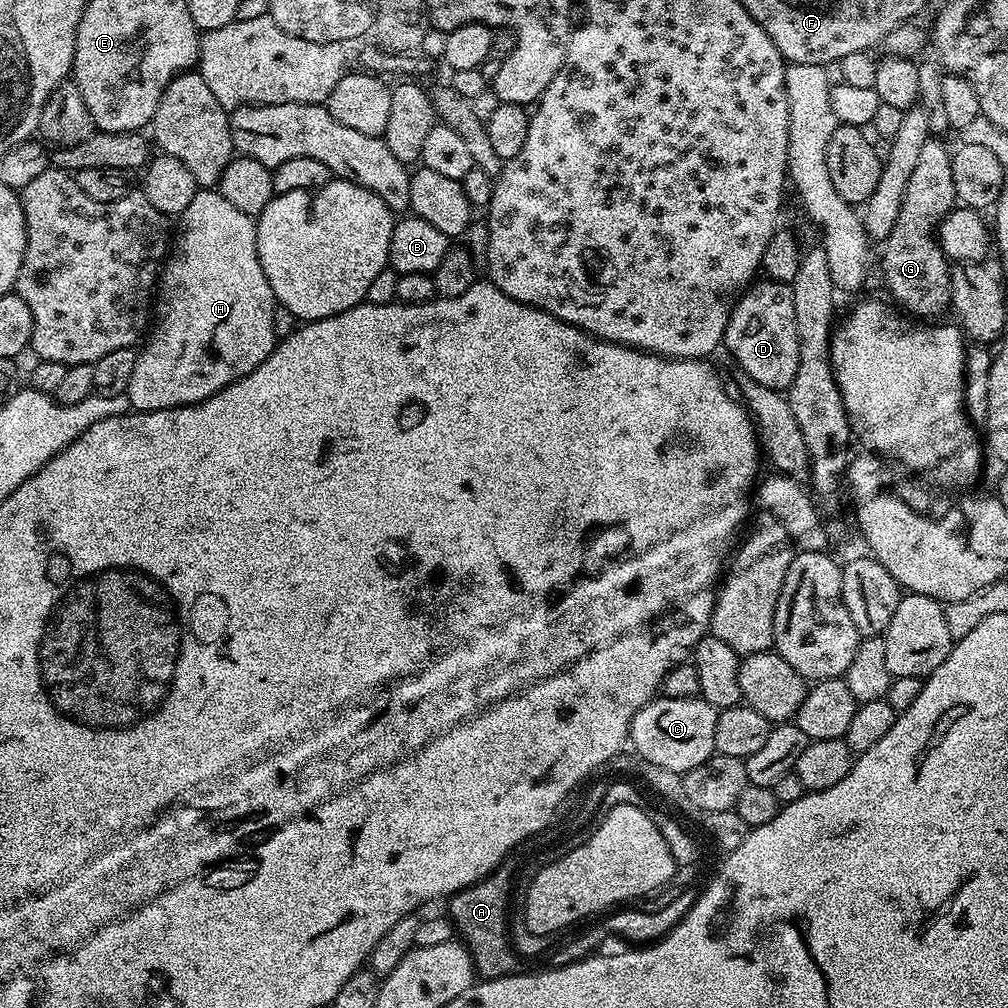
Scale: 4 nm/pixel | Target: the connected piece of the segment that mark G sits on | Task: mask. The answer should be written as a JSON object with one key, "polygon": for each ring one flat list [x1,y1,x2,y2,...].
{"polygon":[[938,138,927,140,917,157,917,163,908,186,906,186,903,203,899,210,898,218,890,232,889,236,883,241,882,247,882,274,884,282,892,294,893,298,901,305,907,313,918,318,928,318,924,316,938,316,944,310,945,312,951,305,951,267,950,262,941,250,939,241,933,234,934,229,939,222,946,217,953,208,955,208,957,199,954,190,953,166,949,149,941,143]]}

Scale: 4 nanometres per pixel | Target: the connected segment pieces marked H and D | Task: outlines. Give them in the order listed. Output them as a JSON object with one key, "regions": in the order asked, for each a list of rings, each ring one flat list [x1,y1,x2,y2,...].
{"regions":[[[198,190,190,206,180,213,178,223,180,233,177,236,175,233,174,243,158,276,154,323,150,335,143,341,144,349,141,347,137,351,134,374,126,393,126,400,137,412,181,408,202,402,250,374,278,343,274,336,276,295,270,290,270,282,266,282,258,259,253,217,242,214,242,210,226,202,218,190]],[[760,278,751,286,745,287,739,296,740,301,731,305,728,314,723,347,728,348,729,354,740,363,739,371,743,375,767,388,787,390,794,382,794,374,798,372,800,361,798,358,798,326,794,322,794,298,791,287,779,284,777,280]]]}

